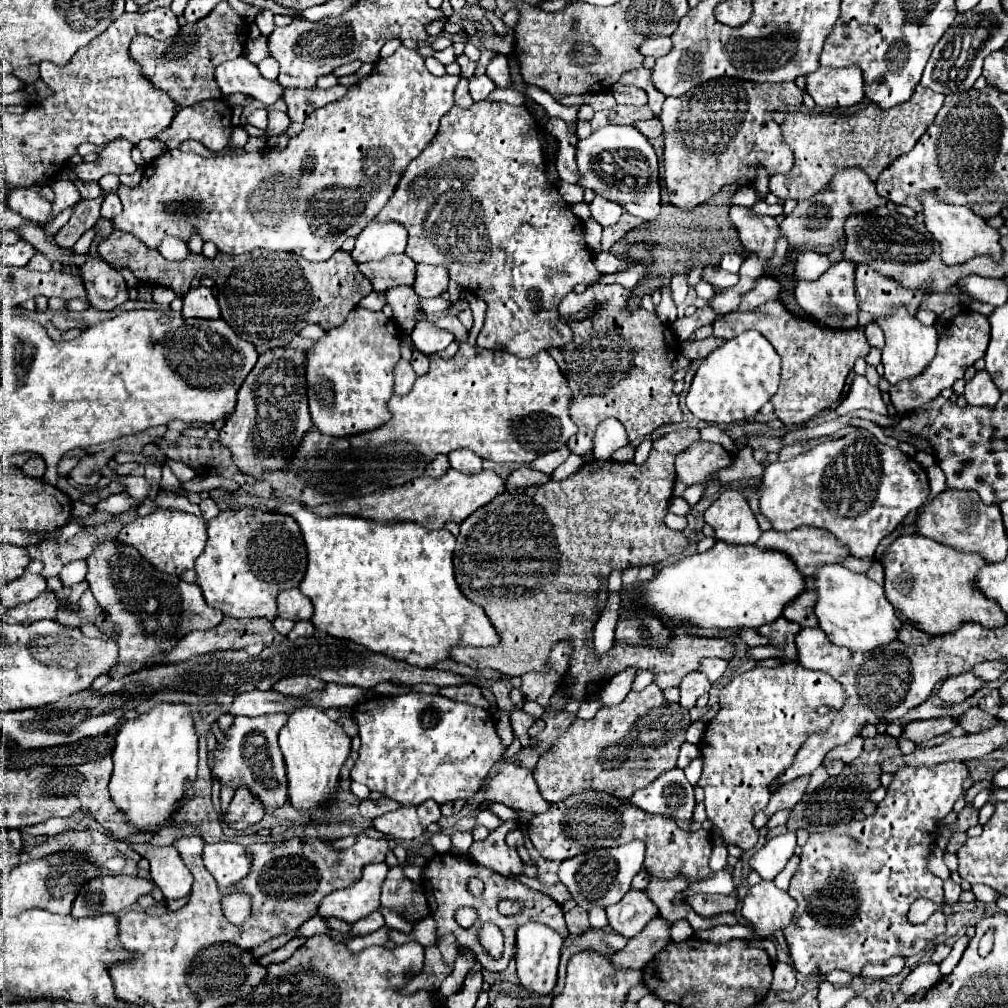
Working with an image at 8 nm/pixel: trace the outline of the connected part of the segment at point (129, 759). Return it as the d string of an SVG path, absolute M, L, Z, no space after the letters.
M156 704L148 714L138 716L136 720L128 720L118 736L112 752L114 772L110 778L110 798L116 802L116 808L126 816L126 822L138 832L152 832L162 826L166 820L176 814L176 804L182 800L196 780L198 766L198 736L194 730L192 716L188 714L188 706L184 704Z

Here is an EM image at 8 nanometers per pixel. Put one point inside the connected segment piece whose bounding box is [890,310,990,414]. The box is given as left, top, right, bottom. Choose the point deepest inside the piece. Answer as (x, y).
(969, 335)

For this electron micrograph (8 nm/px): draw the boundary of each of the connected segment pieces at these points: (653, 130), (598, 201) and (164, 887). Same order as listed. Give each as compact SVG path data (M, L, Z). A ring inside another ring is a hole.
M644 120L644 122L636 122L634 124L646 138L658 138L662 134L662 122L660 120Z
M594 198L592 204L590 204L590 210L592 210L592 218L602 224L602 226L612 226L620 220L620 216L624 214L622 212L622 206L616 204L616 202L610 202L610 200L604 200L604 198Z
M132 844L132 850L136 850L142 858L150 862L150 874L154 884L162 890L166 900L182 898L190 894L192 890L192 874L182 862L182 858L176 854L174 846L154 848L148 844Z

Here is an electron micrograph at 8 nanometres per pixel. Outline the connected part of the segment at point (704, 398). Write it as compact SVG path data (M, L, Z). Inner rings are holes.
M754 330L726 340L700 364L686 396L686 406L704 422L732 424L746 420L776 394L780 384L780 362L774 346Z

